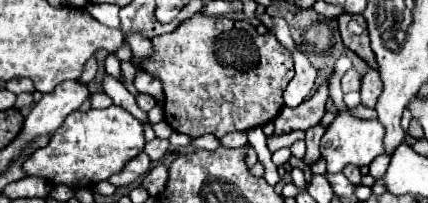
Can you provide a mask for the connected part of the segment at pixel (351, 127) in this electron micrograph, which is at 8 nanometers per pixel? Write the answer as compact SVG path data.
M340 57L335 63L334 73L330 79L330 97L336 103L338 117L334 119L334 123L328 127L326 135L320 141L320 153L326 159L327 173L340 173L346 165L356 165L356 167L370 165L374 161L374 157L384 153L384 129L382 129L382 123L380 121L364 121L364 119L352 117L348 113L344 101L342 101L340 80L345 72L352 67L352 62L348 57Z

